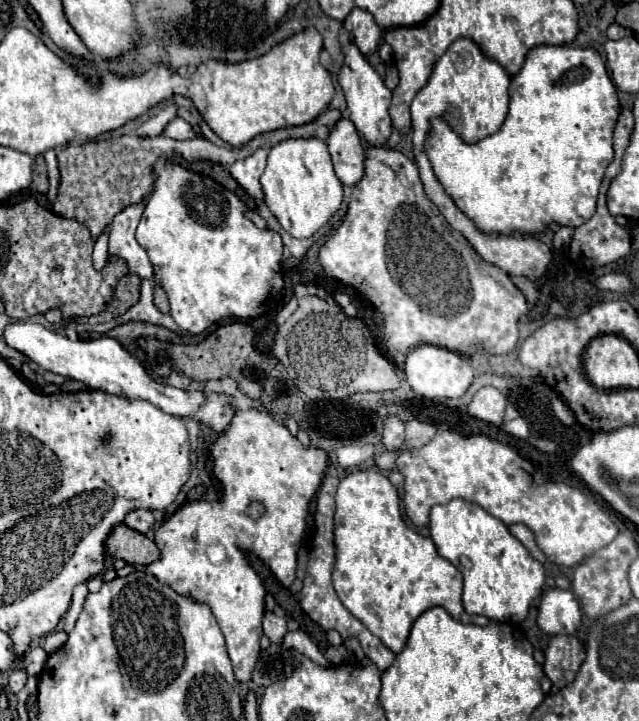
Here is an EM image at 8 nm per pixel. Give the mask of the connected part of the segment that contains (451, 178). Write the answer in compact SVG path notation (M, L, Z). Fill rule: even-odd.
M541 44L527 52L523 68L511 78L509 114L503 126L473 144L465 144L451 122L459 118L457 110L447 110L441 118L431 120L423 152L445 194L457 208L483 232L489 234L529 234L539 236L549 224L581 226L595 212L599 186L607 166L613 160L613 128L621 112L615 84L611 82L605 62L593 48L571 44Z

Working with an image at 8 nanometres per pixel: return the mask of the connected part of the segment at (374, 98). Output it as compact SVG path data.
M349 42L343 46L343 66L339 70L339 86L343 88L345 100L347 100L347 110L349 110L349 120L357 126L359 134L371 142L371 144L385 144L387 136L391 132L391 118L389 118L389 104L391 104L391 92L379 78L379 74L371 68L371 64L363 58L359 48Z

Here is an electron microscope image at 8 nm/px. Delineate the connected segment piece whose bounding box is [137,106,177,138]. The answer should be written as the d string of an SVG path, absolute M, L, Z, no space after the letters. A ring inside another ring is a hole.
M167 106L163 108L161 112L157 112L155 116L151 116L147 122L143 122L139 128L137 128L137 136L139 138L155 138L163 132L163 128L171 122L171 118L175 118L177 110L175 106Z

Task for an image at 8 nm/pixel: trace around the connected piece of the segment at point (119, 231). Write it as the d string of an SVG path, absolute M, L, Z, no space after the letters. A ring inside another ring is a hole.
M149 194L141 202L131 204L129 208L121 210L113 218L111 234L109 234L109 252L127 260L129 272L139 274L141 278L153 276L153 264L147 252L141 248L141 244L137 244L137 238L135 238L135 230L137 230L137 224L141 220L147 200L149 200Z

